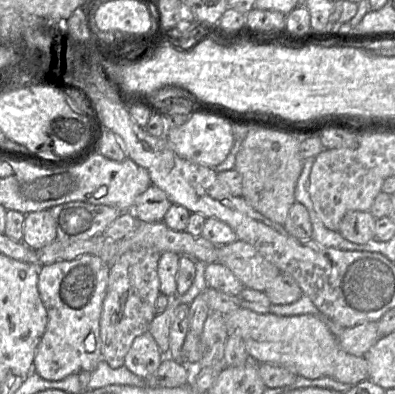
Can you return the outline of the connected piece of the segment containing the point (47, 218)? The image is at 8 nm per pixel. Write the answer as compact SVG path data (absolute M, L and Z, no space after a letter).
M49 210L25 215L22 242L32 250L39 250L57 239L55 222Z

